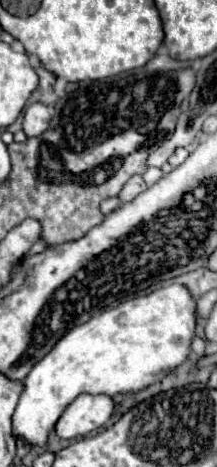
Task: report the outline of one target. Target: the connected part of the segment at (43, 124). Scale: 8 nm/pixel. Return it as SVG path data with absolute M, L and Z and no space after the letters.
M32 103L24 111L24 133L28 137L42 135L50 123L50 109L44 103Z

